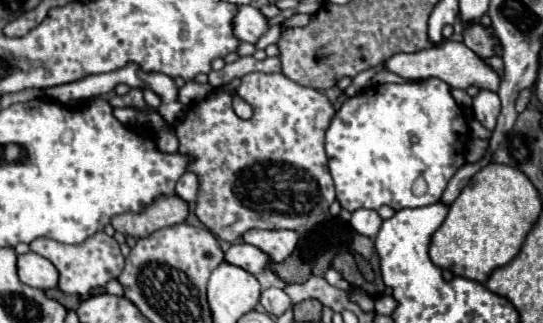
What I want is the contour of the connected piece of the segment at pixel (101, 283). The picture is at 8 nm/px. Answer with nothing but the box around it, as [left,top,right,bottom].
[31,231,125,295]

